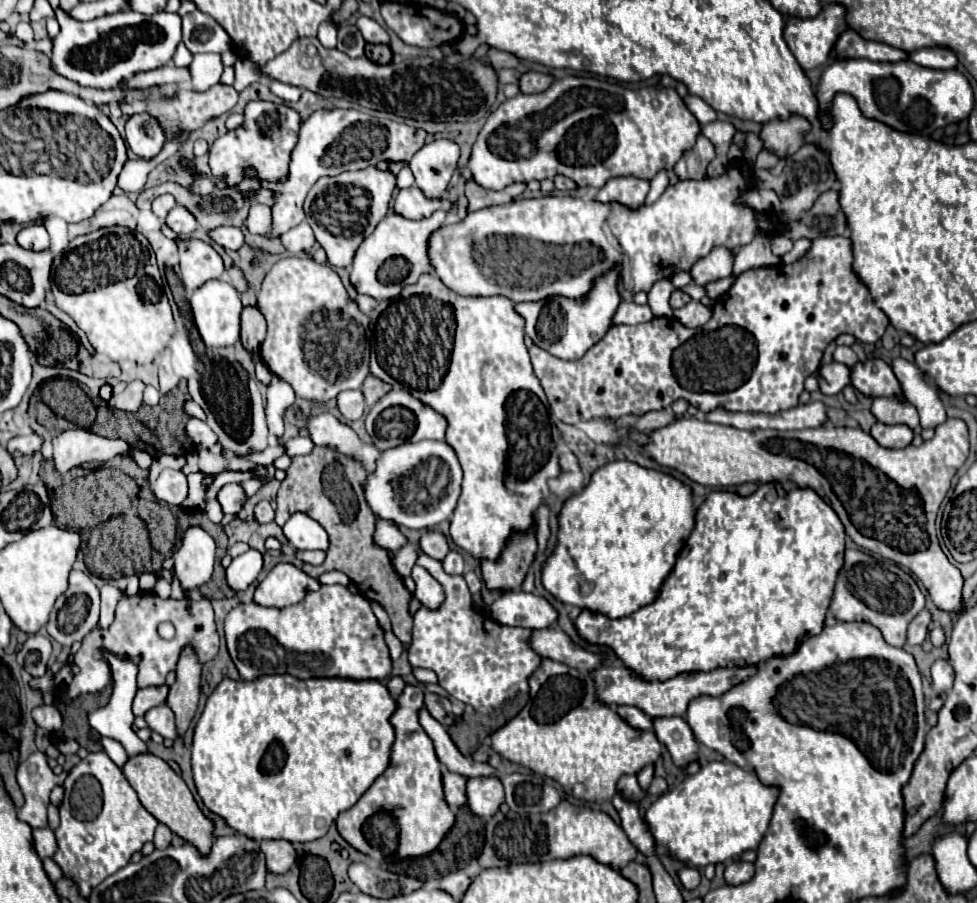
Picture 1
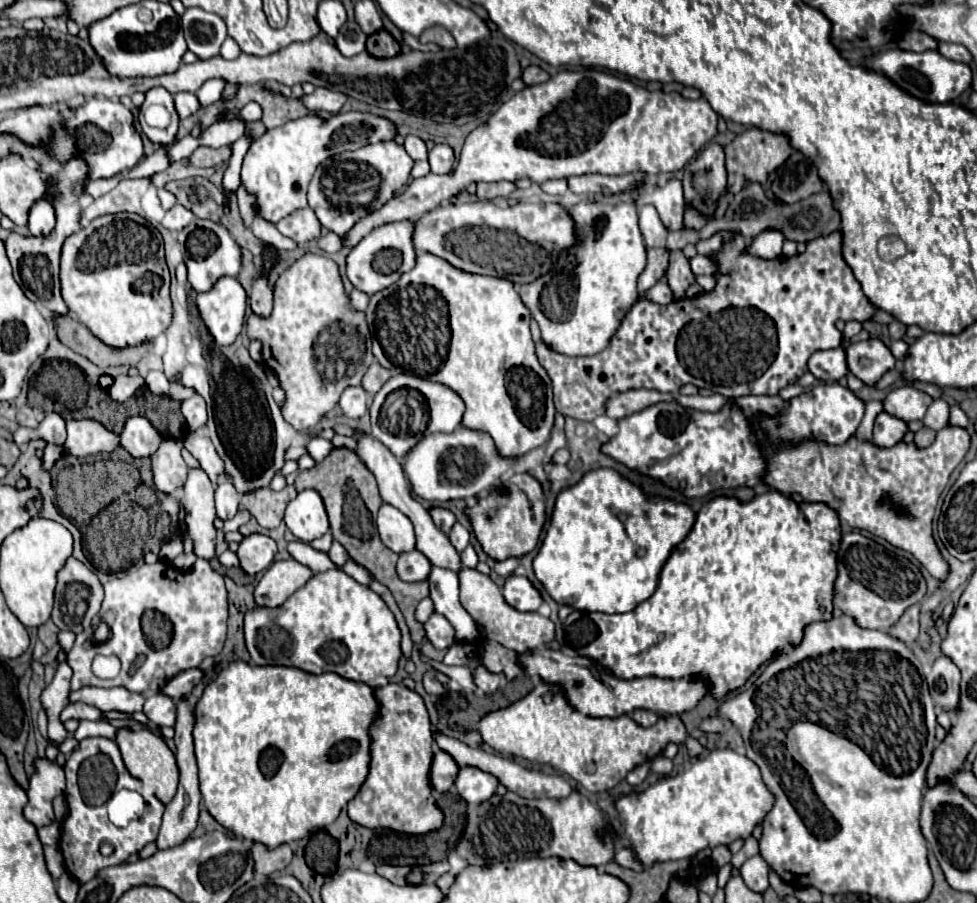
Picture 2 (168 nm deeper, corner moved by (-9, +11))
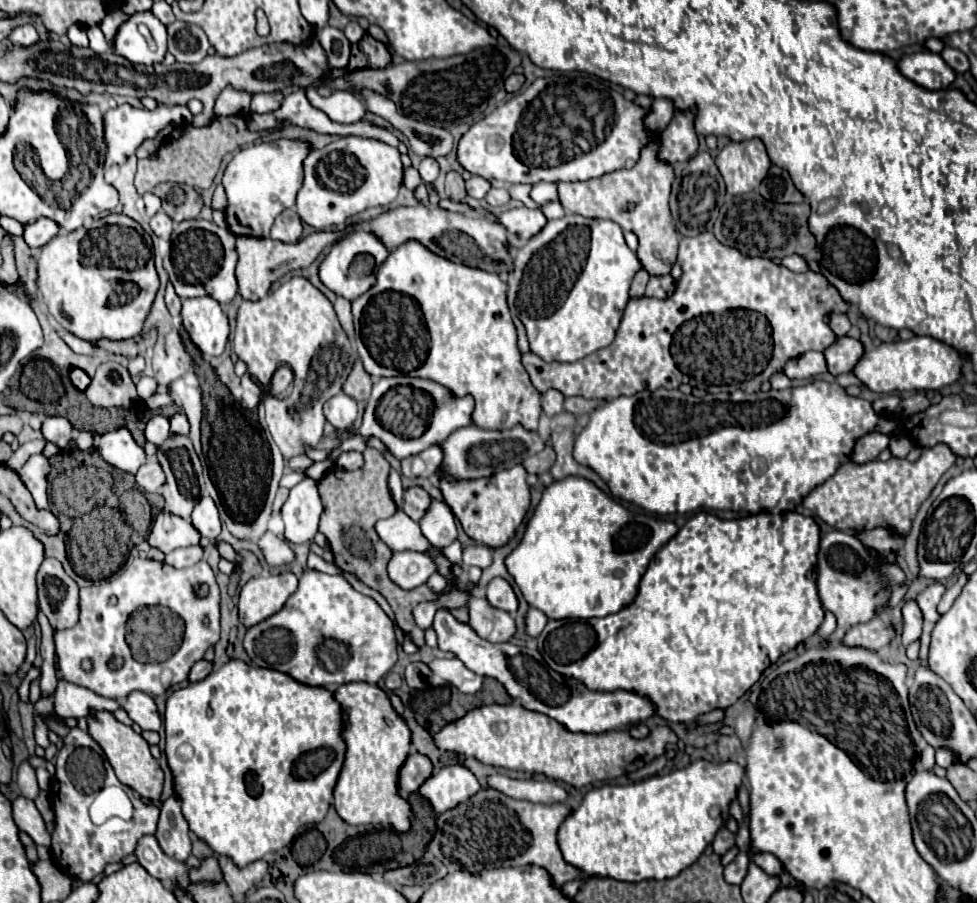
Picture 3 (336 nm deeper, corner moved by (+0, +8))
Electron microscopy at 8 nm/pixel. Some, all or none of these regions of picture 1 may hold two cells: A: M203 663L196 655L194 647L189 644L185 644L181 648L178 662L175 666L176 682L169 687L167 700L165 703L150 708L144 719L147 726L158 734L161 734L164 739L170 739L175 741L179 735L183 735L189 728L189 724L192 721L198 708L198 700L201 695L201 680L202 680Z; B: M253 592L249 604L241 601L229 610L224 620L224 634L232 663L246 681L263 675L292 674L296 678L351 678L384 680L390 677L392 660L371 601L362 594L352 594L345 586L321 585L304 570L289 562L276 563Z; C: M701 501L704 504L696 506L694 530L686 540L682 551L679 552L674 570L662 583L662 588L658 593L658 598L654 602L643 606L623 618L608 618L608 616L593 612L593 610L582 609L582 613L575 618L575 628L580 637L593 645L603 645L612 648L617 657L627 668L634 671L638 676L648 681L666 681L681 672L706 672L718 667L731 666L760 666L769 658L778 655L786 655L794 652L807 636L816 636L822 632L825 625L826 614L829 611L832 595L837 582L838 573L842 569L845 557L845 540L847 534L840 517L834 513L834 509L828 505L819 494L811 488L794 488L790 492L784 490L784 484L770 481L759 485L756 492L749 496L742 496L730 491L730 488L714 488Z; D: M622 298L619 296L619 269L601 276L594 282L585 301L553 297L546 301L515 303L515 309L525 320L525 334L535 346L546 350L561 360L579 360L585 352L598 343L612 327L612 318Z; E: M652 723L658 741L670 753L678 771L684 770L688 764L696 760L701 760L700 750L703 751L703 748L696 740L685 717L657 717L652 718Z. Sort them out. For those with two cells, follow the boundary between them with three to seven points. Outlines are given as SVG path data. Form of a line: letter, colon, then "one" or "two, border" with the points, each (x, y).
A: two, border (165, 702), (173, 712), (175, 726), (179, 734)
B: two, border (321, 586), (316, 590), (309, 591), (300, 601), (283, 607), (262, 605), (251, 600)
C: one
D: one
E: one

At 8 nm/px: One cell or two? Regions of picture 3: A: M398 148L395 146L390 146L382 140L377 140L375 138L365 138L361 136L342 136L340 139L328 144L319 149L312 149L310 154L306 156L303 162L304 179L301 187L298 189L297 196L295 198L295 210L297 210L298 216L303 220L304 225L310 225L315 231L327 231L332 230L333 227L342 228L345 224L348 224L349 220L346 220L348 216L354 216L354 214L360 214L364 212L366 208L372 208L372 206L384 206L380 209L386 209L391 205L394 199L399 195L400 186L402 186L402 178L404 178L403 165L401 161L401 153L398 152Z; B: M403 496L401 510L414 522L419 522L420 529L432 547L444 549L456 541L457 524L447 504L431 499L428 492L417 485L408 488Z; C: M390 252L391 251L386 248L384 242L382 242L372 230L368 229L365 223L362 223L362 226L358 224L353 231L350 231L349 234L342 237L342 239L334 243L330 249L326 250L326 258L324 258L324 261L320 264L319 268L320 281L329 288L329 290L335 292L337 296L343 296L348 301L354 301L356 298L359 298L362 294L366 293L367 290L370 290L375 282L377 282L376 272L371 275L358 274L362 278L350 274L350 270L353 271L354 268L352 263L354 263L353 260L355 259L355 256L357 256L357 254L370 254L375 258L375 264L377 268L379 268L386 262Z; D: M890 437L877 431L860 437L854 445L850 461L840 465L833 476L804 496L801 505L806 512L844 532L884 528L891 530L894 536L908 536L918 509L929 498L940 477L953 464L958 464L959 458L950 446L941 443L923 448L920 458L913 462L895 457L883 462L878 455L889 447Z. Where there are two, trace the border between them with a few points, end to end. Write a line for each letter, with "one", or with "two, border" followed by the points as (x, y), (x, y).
A: one
B: two, border (431, 499), (430, 505), (419, 520), (419, 523)
C: one
D: two, border (850, 459), (857, 463), (877, 459)

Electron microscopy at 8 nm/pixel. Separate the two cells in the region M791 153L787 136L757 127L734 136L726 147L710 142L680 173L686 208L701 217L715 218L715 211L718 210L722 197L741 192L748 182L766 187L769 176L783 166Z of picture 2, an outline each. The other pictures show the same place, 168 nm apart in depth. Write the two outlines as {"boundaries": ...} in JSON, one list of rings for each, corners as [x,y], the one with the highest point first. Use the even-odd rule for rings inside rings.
{"boundaries":[[[[751,127],[744,133],[734,136],[732,141],[724,147],[726,152],[726,170],[728,176],[727,195],[737,194],[746,183],[759,183],[766,187],[769,176],[779,167],[782,167],[792,153],[787,136],[771,133]]],[[[710,142],[680,173],[686,208],[704,218],[715,218],[722,197],[727,196],[728,176],[724,147]]]]}

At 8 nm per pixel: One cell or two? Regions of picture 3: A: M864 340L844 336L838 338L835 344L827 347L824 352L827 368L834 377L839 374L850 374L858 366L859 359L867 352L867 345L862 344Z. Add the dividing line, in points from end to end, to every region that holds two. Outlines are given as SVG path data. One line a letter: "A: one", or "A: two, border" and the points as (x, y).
A: one

